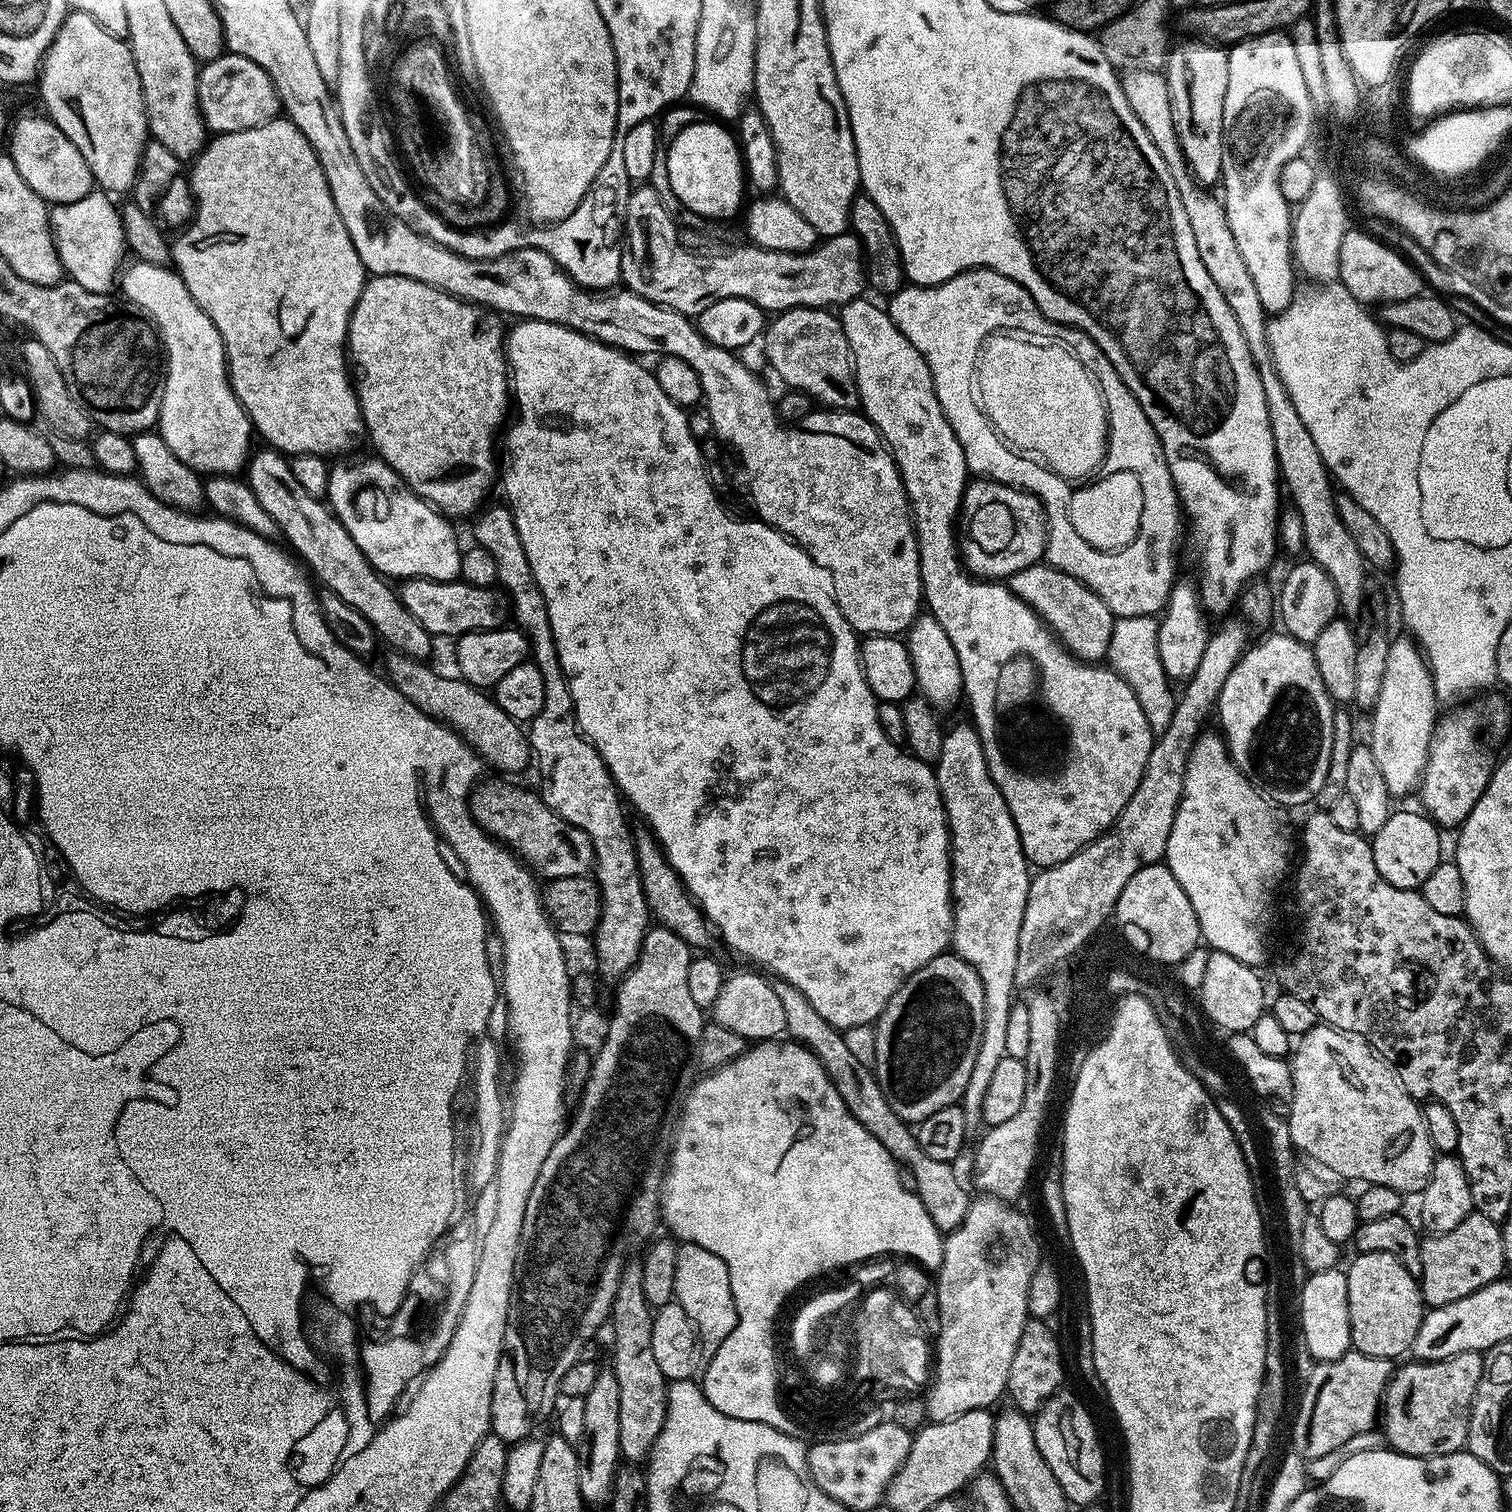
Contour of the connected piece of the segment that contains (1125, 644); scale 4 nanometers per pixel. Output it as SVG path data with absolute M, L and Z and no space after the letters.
M1122 616L1112 621L1112 634L1107 663L1112 671L1134 690L1134 698L1138 698L1138 706L1142 706L1142 714L1146 714L1146 722L1150 722L1150 730L1154 734L1162 733L1170 720L1174 718L1174 710L1178 699L1172 693L1173 681L1168 679L1166 670L1162 670L1162 658L1158 652L1158 630L1160 621L1156 616Z

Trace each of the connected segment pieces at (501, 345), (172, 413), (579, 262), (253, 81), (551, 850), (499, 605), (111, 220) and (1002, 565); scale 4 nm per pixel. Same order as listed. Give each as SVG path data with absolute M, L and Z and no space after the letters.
M372 276L371 279L365 283L362 294L358 298L358 302L354 306L352 311L352 317L348 323L348 347L346 349L351 363L360 367L360 384L358 380L358 395L360 398L360 413L364 415L364 431L367 439L372 439L372 444L376 447L374 450L375 455L387 463L390 467L396 471L401 478L404 479L408 487L425 500L428 504L431 504L433 508L439 510L444 516L448 518L455 518L454 516L468 516L471 517L473 513L477 511L489 499L488 491L492 488L492 483L497 483L498 480L498 464L496 468L496 431L500 427L505 427L506 421L510 416L510 373L508 370L508 362L506 359L506 328L503 323L492 324L492 328L484 328L484 320L480 320L480 305L470 304L467 300L457 300L456 297L446 294L445 292L439 292L434 286L426 286L422 282L414 282L410 278L402 278L401 276Z
M132 262L132 265L123 269L122 275L118 280L119 287L124 287L123 295L129 300L133 300L139 306L144 315L156 325L158 335L162 341L164 355L166 357L166 371L164 374L164 393L162 394L162 410L160 411L160 423L158 431L160 436L166 442L166 446L170 446L170 450L174 450L174 454L178 454L178 458L182 458L182 462L186 462L186 466L190 466L195 472L203 474L205 477L210 476L236 476L245 471L249 461L250 453L253 451L252 440L254 441L254 429L250 418L246 414L246 410L238 402L238 398L234 394L234 390L228 381L228 363L224 357L224 343L218 334L218 326L214 326L214 322L210 322L210 318L200 309L198 302L194 302L194 298L190 294L190 290L186 290L184 280L180 273L171 267L163 264L146 264L143 262Z
M618 142L610 150L610 158L606 158L606 166L598 174L598 178L592 183L584 201L570 214L570 218L560 220L556 224L536 230L530 240L531 247L540 248L550 256L558 268L564 272L575 284L589 290L612 290L621 283L620 274L620 249L622 247L622 233L624 231L624 215L628 212L628 195L632 193L634 184L628 179L626 166L622 159L622 146Z
M233 52L209 60L199 69L197 104L200 107L201 118L204 120L207 131L212 134L257 128L266 122L277 119L282 112L280 99L274 90L274 82L268 77L266 70L262 70L262 66L258 66L258 62L250 62L250 58L242 58Z
M481 779L468 798L468 808L472 811L472 817L478 822L483 832L487 832L504 847L512 849L537 877L545 876L544 880L548 882L560 878L587 876L595 869L594 846L586 830L578 830L573 824L567 824L558 813L544 805L543 800L535 791L527 792L526 789L519 788L516 784L507 784L504 781L507 779L496 779L500 780Z
M401 579L398 595L402 606L421 623L432 638L457 638L472 631L494 631L510 620L510 601L499 587L479 588L464 579L434 581L427 579Z
M94 190L86 194L86 198L78 198L78 202L55 205L48 214L63 271L69 279L91 293L107 295L112 290L111 287L115 287L124 252L126 256L120 208L112 205L112 200L111 195Z
M987 478L973 479L965 488L964 501L960 504L958 547L964 567L973 577L989 582L1003 581L1018 570L1026 570L1032 564L1041 563L1048 547L1048 515L1044 512L1044 504L1034 493L1026 492L1023 488L1012 488Z

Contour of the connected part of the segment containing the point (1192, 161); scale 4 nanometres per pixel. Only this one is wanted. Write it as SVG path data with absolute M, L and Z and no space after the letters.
M1188 38L1181 44L1173 43L1162 69L1164 81L1170 90L1170 112L1174 114L1174 130L1178 134L1178 142L1182 146L1182 154L1192 176L1202 186L1213 186L1221 183L1222 150L1224 135L1222 134L1222 106L1226 106L1226 82L1230 82L1228 69L1228 48L1203 38Z

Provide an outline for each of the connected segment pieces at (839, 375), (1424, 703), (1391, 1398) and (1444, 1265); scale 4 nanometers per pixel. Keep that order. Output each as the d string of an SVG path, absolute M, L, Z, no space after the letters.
M790 308L781 312L776 320L767 325L762 336L764 342L764 356L770 367L776 371L776 376L782 383L788 384L789 389L805 392L812 396L817 405L828 410L852 410L857 407L856 370L852 366L852 351L840 325L839 315L833 314L826 308Z
M1403 634L1391 641L1386 654L1386 674L1382 674L1382 690L1378 690L1376 704L1370 709L1372 716L1372 741L1370 747L1374 754L1374 760L1378 762L1378 770L1382 770L1382 779L1386 782L1386 790L1389 797L1408 796L1417 791L1424 777L1424 767L1428 761L1428 751L1432 741L1432 731L1436 729L1438 719L1438 701L1434 682L1432 681L1432 670L1420 645L1412 639L1411 635Z
M1463 1352L1445 1360L1411 1363L1401 1368L1399 1365L1393 1371L1382 1397L1382 1435L1387 1447L1394 1452L1406 1449L1410 1456L1441 1456L1461 1451L1468 1443L1472 1400L1484 1373L1483 1355Z
M1473 1211L1454 1230L1429 1235L1421 1239L1422 1270L1418 1277L1420 1293L1428 1308L1446 1306L1482 1290L1482 1286L1492 1284L1505 1275L1504 1233L1501 1225L1495 1220L1486 1218L1486 1214Z

